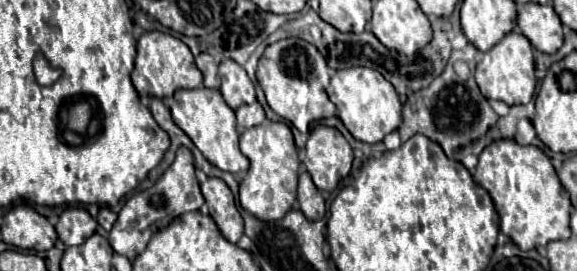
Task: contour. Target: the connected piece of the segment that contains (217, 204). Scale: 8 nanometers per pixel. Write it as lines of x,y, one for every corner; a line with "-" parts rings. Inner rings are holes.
213,177
201,185
201,193
209,207
209,215
217,223
221,235
231,243
237,243
243,235
243,219
235,207
231,189
225,185
225,181

